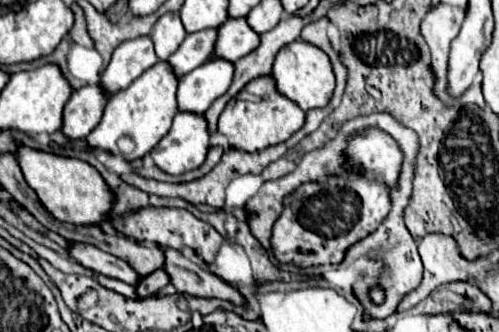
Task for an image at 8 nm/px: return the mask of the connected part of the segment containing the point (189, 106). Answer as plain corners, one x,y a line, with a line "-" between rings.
211,58
193,72
179,78
177,102
183,112
205,114
205,110
229,90
235,66
223,58

